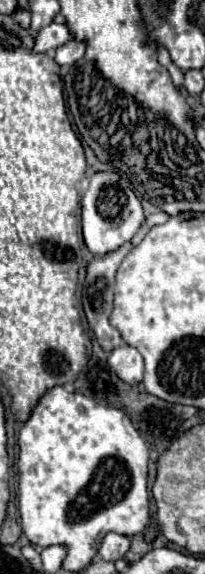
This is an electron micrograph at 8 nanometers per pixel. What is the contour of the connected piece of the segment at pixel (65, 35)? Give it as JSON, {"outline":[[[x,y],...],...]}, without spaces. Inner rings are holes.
{"outline":[[[51,23],[51,25],[43,27],[43,29],[37,33],[33,53],[47,53],[47,51],[53,51],[53,49],[65,45],[69,39],[71,39],[71,33],[69,33],[69,27],[67,27],[67,25]]]}

